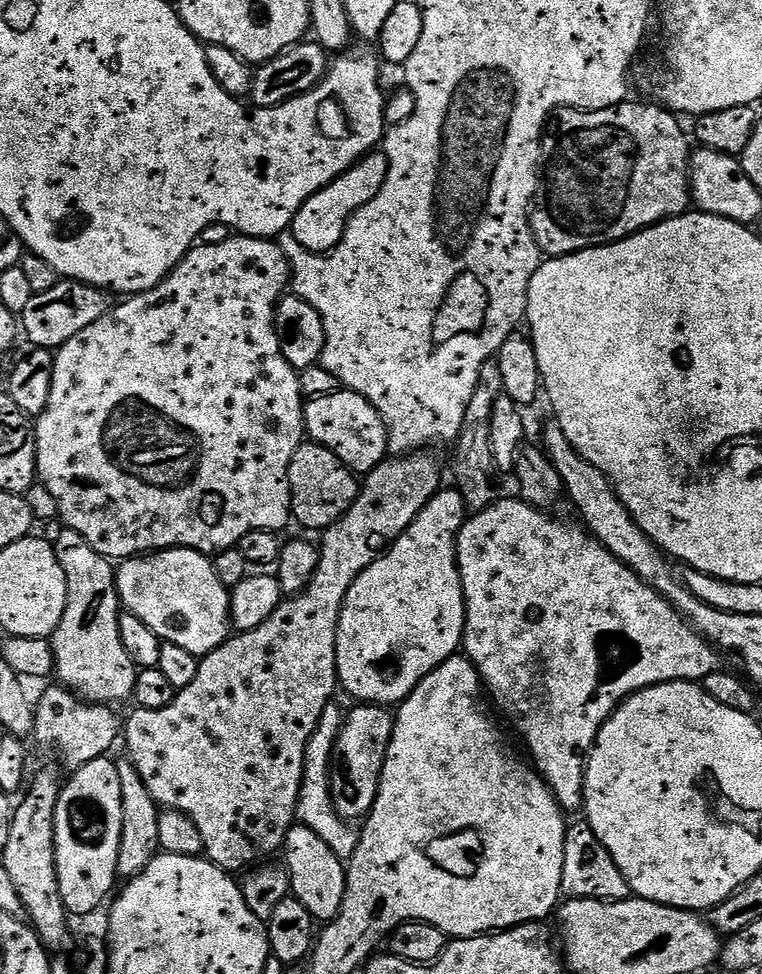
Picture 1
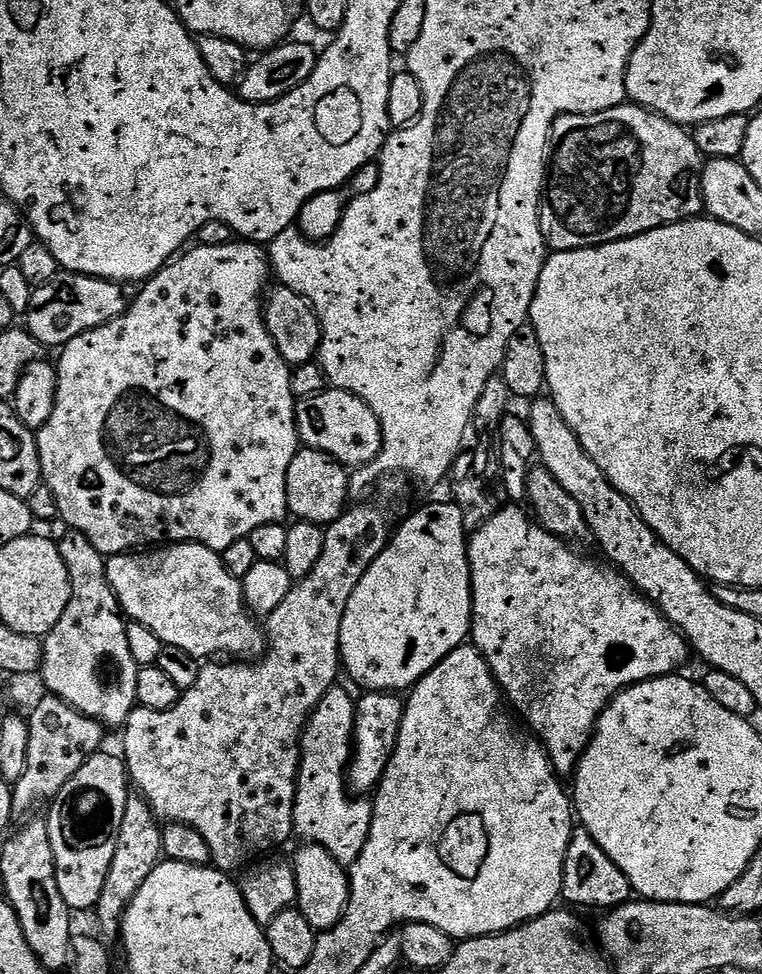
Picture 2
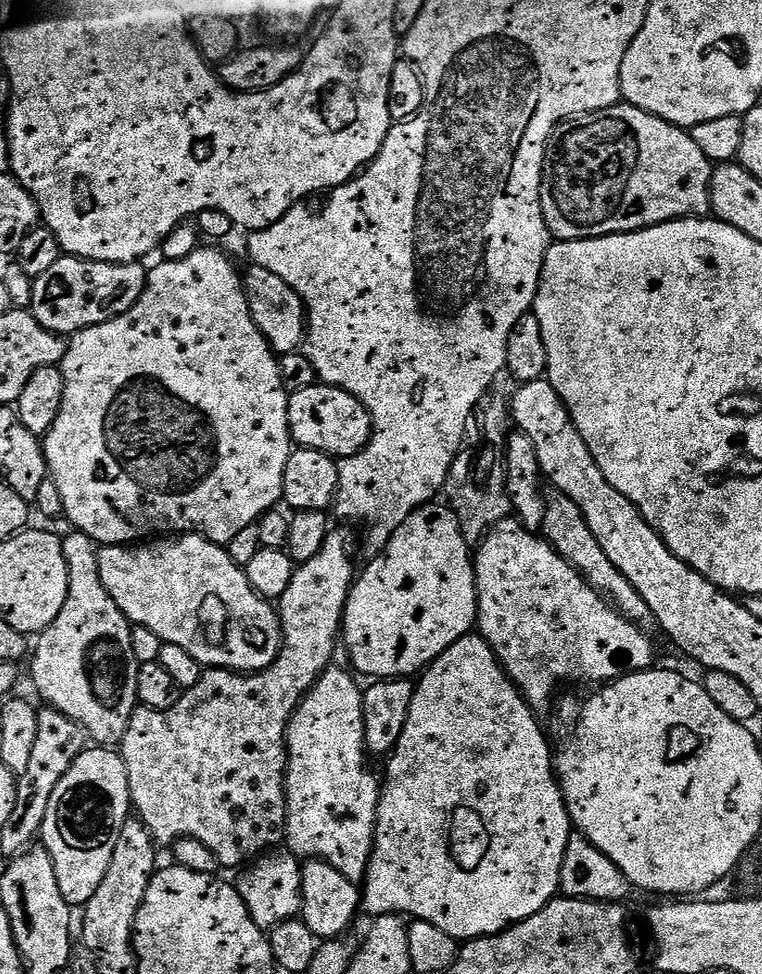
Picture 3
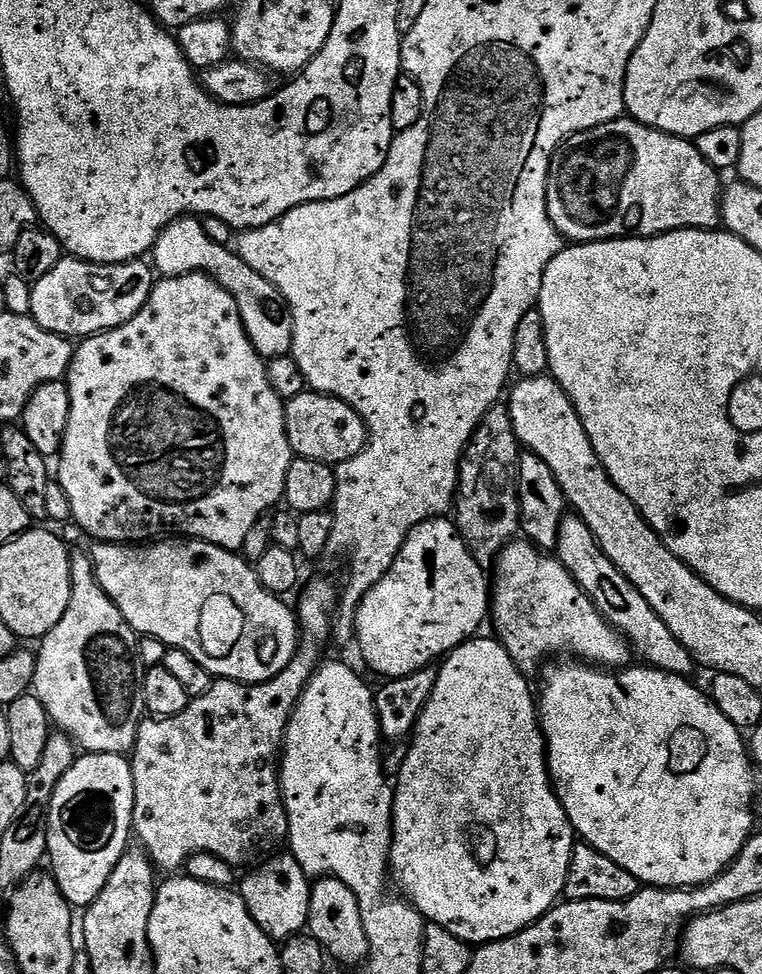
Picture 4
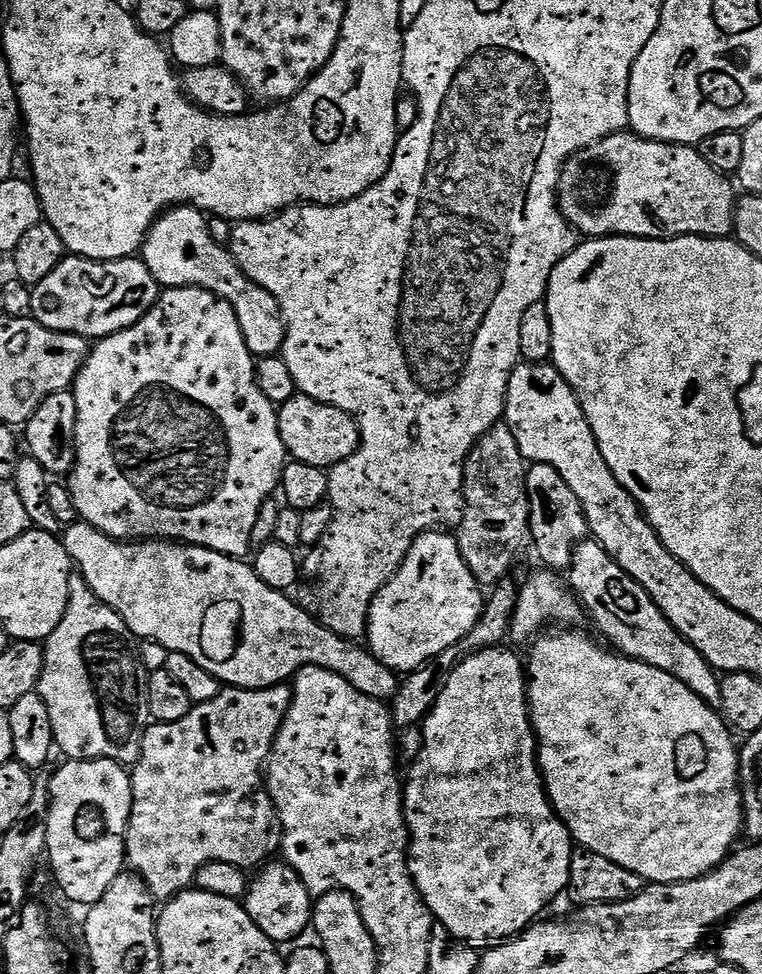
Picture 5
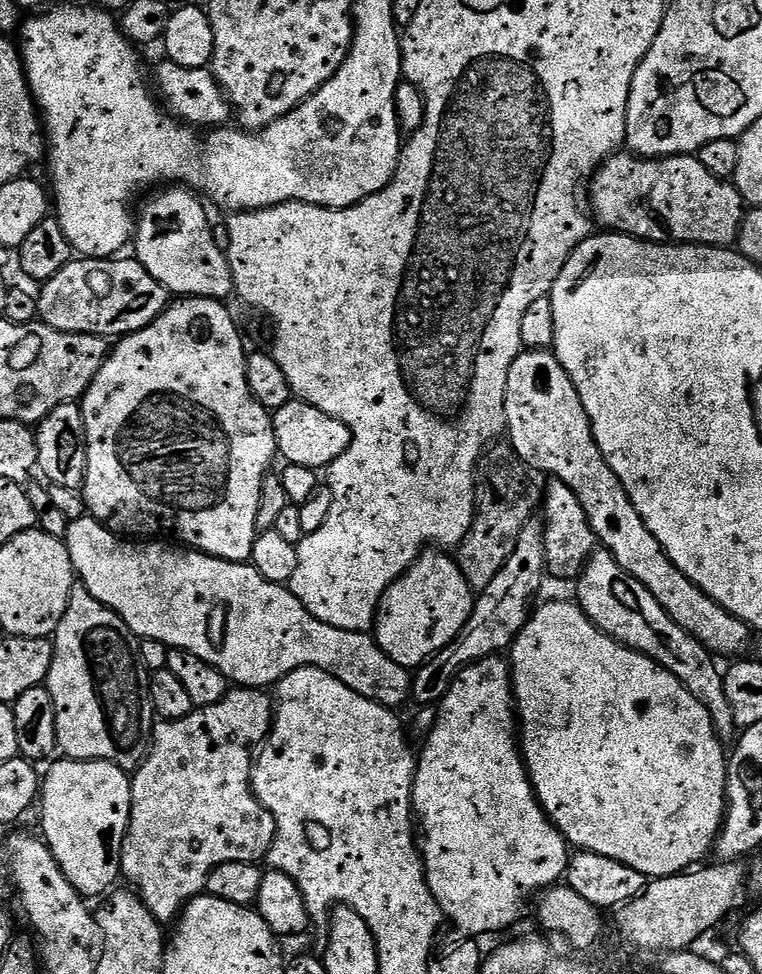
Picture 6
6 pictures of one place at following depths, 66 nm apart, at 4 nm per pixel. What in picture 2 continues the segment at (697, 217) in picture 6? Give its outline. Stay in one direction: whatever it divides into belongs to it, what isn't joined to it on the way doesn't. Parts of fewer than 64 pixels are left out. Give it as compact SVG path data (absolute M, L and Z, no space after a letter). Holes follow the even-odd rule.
M625 102L589 116L560 116L552 123L552 136L555 137L554 151L540 201L542 234L545 245L552 252L597 248L599 244L625 240L655 228L665 228L668 224L679 224L681 220L691 220L704 212L700 174L706 160L687 127L639 104Z

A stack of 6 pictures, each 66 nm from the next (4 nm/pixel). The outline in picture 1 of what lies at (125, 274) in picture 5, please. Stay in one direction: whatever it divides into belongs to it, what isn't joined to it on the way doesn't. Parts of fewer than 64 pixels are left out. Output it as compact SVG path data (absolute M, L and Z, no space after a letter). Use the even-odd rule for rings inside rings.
M62 278L54 287L45 292L37 292L30 298L26 310L22 314L22 332L28 336L32 348L46 348L55 350L60 348L74 334L86 330L93 322L98 322L107 314L110 307L109 293L103 288L96 288L93 284L83 284L80 280Z

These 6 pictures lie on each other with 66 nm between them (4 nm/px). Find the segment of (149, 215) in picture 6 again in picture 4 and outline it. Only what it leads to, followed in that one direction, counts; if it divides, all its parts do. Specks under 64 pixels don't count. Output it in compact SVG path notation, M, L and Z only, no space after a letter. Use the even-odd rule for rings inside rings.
M181 218L175 220L156 240L152 249L151 259L156 259L154 268L161 277L184 276L188 272L201 272L211 276L230 293L238 306L238 314L244 323L246 334L254 346L254 350L265 361L279 356L289 355L294 342L294 322L292 311L280 297L280 292L258 270L246 266L246 262L235 251L229 250L223 244L216 244L206 234L203 223L196 218Z

